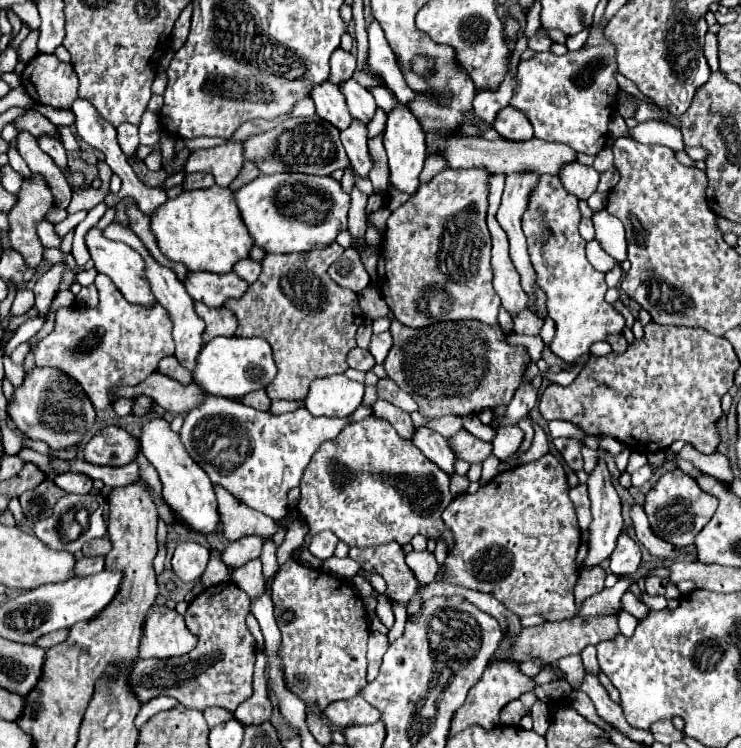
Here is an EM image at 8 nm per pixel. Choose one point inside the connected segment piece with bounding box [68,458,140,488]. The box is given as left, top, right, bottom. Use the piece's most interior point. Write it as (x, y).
(113, 476)

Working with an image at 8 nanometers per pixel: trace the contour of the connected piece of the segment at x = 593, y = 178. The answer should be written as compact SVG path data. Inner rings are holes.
M580 162L566 164L560 172L560 180L568 192L572 192L578 200L588 200L600 182L600 174L592 166L584 166Z

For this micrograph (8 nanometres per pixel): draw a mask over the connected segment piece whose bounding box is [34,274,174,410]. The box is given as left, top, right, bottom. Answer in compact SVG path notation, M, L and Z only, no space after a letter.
M106 274L96 276L96 288L98 288L98 306L96 308L60 308L56 312L56 328L52 334L40 340L36 346L36 366L52 366L60 368L68 376L72 376L88 394L94 408L112 408L112 402L108 398L110 388L120 386L136 386L142 380L146 380L152 372L156 372L158 362L164 356L174 354L174 340L172 340L172 320L168 318L168 312L156 304L152 308L142 308L128 304L124 296L112 286L112 282L106 278Z

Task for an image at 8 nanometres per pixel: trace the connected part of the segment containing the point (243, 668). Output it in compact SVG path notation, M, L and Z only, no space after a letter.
M222 582L218 586L202 590L190 602L190 606L184 614L186 626L190 628L190 632L194 636L198 636L196 648L184 656L176 656L176 658L168 658L168 660L152 660L152 658L138 660L130 674L130 686L136 692L138 700L144 704L154 696L164 694L164 696L176 698L186 708L206 710L206 708L218 706L218 708L226 708L226 710L234 712L252 694L252 670L254 670L254 662L256 662L256 652L258 652L258 644L246 626L248 612L250 612L250 596L244 590L240 590L234 582Z

